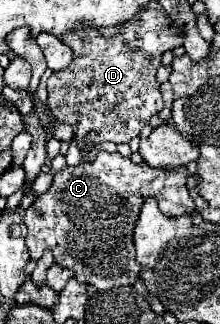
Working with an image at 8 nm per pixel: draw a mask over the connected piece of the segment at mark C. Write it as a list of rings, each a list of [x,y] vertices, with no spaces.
[[[99,152],[93,162],[65,166],[53,176],[51,188],[37,196],[25,210],[23,220],[29,228],[25,242],[31,260],[37,262],[43,250],[51,250],[55,262],[63,268],[71,268],[81,284],[93,284],[97,290],[131,286],[141,270],[135,262],[133,226],[147,196],[157,200],[165,216],[195,212],[185,166],[177,170],[153,168],[145,162],[135,164],[119,152]]]

